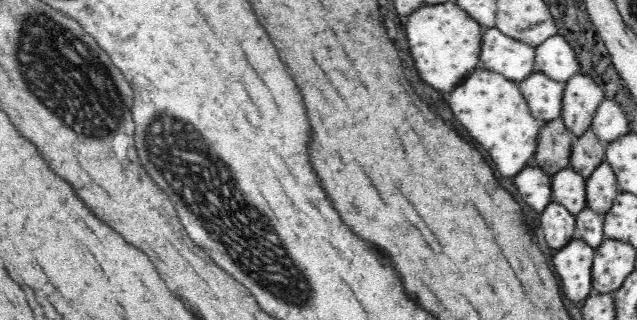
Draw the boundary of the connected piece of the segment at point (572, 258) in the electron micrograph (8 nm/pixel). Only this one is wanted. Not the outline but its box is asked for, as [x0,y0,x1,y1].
[554,237,596,304]

